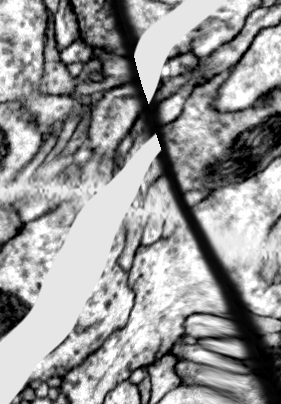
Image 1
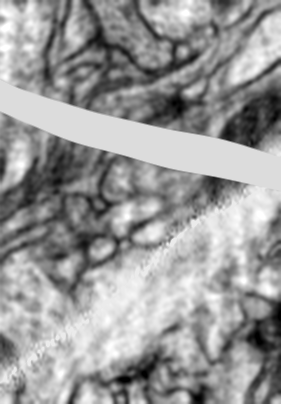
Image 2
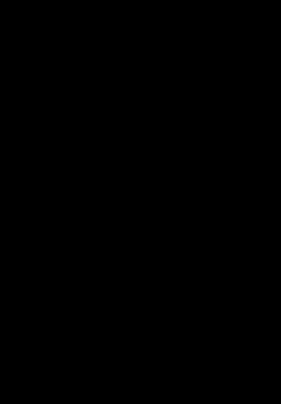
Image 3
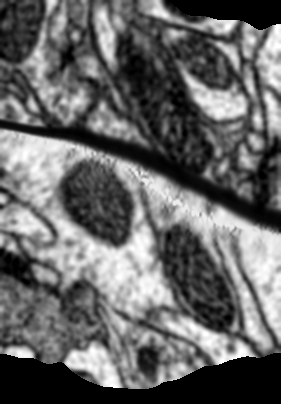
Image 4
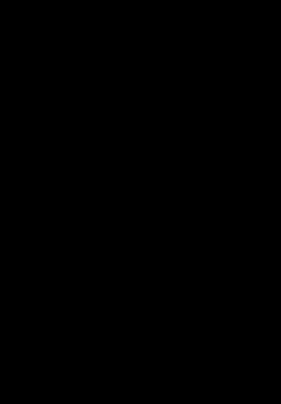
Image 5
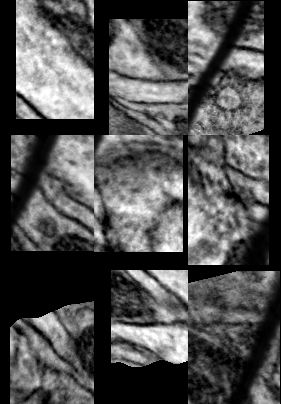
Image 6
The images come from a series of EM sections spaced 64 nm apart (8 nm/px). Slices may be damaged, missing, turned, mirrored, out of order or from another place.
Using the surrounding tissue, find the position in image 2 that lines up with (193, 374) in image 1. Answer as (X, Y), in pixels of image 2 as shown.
(160, 400)

